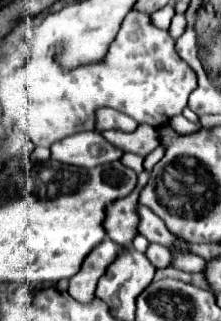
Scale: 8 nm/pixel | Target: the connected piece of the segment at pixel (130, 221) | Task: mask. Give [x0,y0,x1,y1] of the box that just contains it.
[105,170,150,246]

